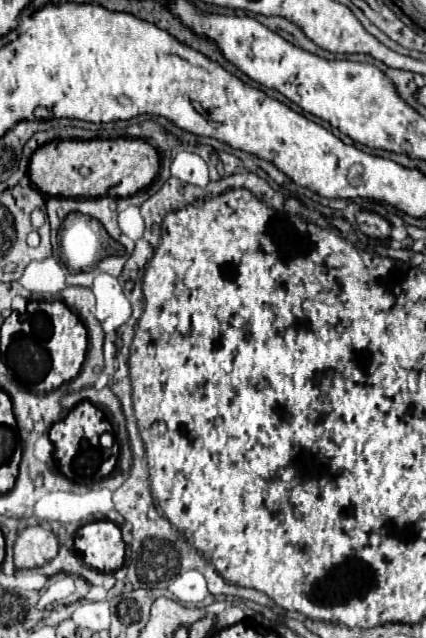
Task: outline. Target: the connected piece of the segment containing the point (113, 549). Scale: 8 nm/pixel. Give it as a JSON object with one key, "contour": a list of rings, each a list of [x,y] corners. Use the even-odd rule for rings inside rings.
{"contour":[[[95,521],[83,525],[75,535],[75,551],[89,567],[103,573],[121,569],[125,561],[121,529],[111,521]]]}

